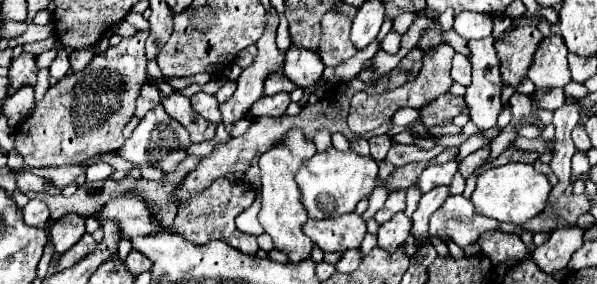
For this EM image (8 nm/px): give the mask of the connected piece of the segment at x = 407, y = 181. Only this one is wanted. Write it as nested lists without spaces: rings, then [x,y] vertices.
[[[413,162],[413,164],[407,164],[407,166],[401,166],[397,168],[389,180],[377,180],[377,184],[381,186],[387,186],[387,190],[391,188],[409,188],[415,184],[415,180],[419,180],[419,172],[423,172],[425,166],[429,166],[431,162]]]

